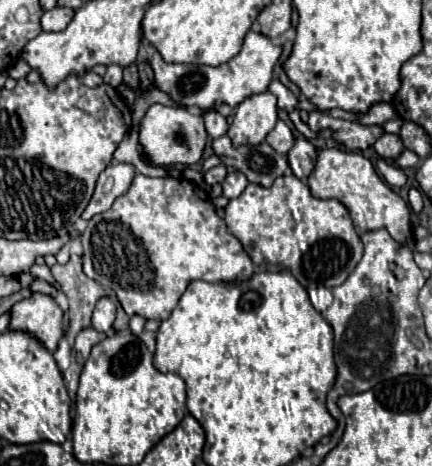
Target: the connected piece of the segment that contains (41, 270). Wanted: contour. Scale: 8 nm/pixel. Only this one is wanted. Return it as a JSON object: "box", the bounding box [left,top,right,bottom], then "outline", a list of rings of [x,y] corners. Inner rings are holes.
{"box":[26,264,60,290],"outline":[[[34,264],[26,272],[32,274],[33,276],[37,278],[44,279],[44,281],[48,281],[48,283],[52,283],[54,287],[60,290],[60,285],[56,283],[55,279],[52,276],[50,268],[46,264],[43,264],[43,265]]]}

